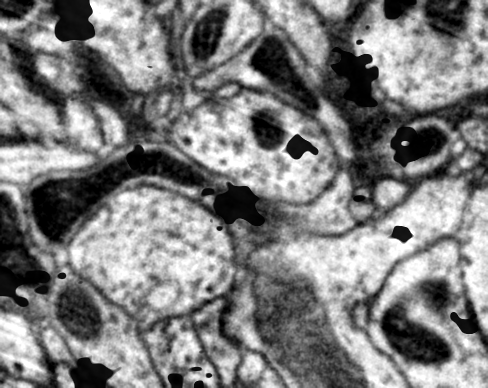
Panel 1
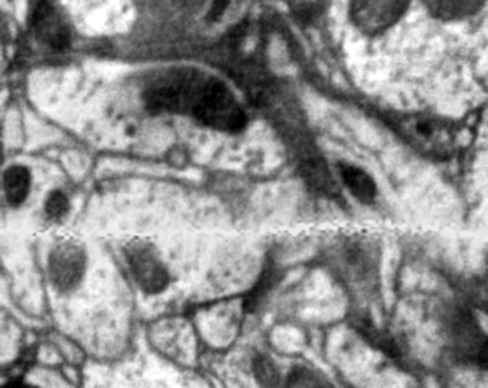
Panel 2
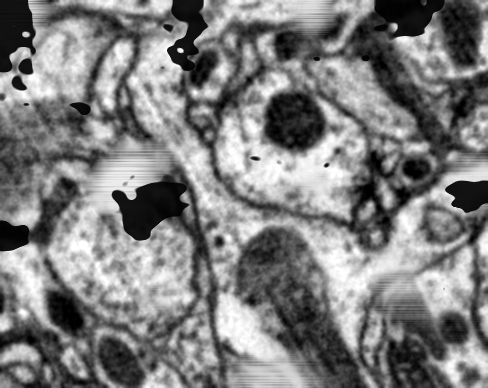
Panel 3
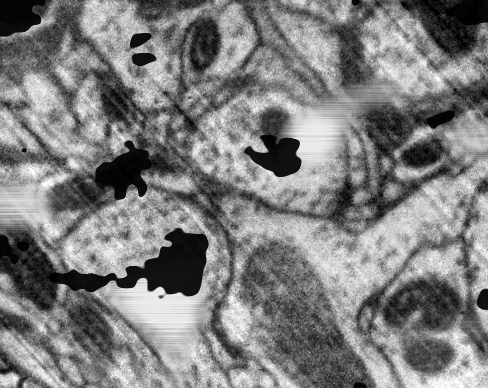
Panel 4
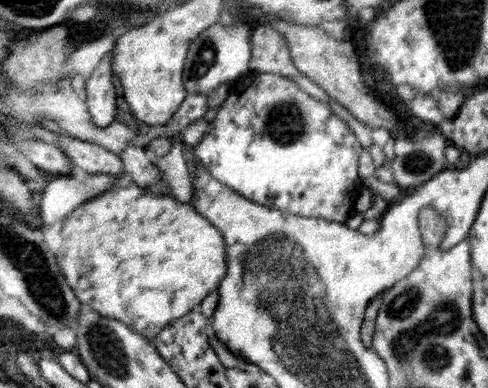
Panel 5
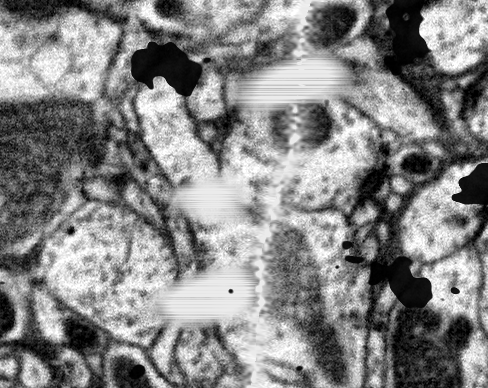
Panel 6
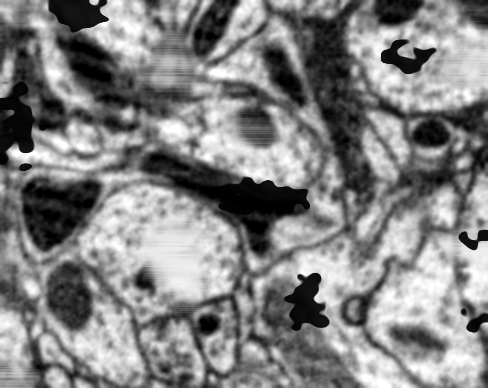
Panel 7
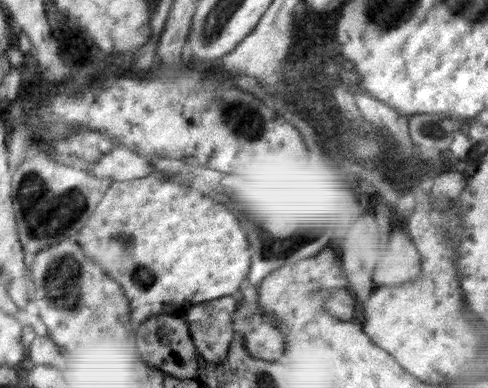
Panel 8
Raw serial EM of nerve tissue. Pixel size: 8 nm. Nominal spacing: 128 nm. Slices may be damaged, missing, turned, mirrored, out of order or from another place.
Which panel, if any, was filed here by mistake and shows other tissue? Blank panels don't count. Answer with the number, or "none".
none

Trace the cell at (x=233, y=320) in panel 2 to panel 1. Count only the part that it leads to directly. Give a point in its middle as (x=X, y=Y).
(x=225, y=353)

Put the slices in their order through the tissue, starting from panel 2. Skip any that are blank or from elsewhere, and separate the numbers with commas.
2, 8, 7, 1, 4, 5, 3, 6

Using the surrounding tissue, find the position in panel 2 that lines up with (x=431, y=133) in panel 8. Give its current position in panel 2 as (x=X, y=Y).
(x=422, y=132)

